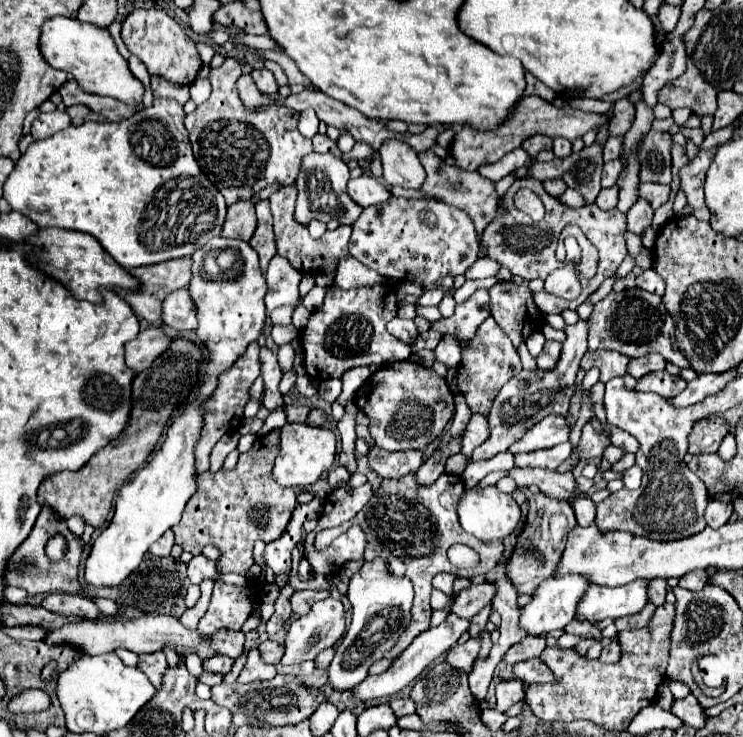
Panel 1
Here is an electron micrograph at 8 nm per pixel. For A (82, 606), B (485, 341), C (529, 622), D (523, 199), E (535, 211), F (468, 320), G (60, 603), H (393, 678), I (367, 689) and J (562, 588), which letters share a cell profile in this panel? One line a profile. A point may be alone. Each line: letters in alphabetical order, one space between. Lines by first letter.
A G
B
C J
D E
F
H I

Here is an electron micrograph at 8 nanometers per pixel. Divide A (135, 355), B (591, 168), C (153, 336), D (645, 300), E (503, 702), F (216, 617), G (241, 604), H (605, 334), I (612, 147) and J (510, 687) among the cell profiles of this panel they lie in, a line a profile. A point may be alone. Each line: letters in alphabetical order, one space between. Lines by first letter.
A C
B
D H
E J
F G
I

